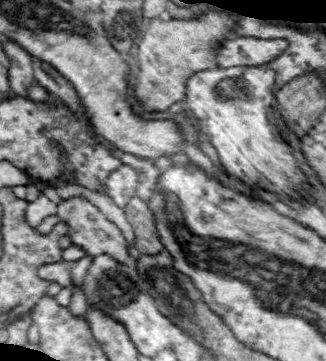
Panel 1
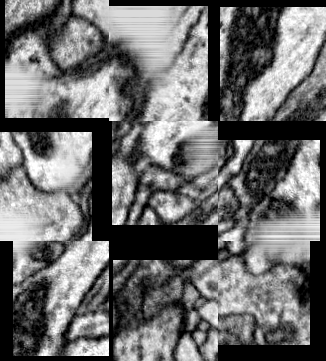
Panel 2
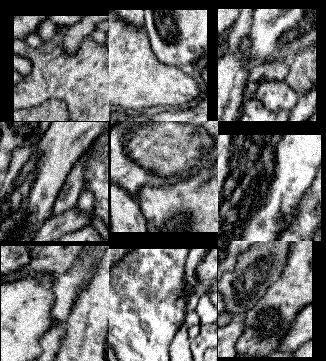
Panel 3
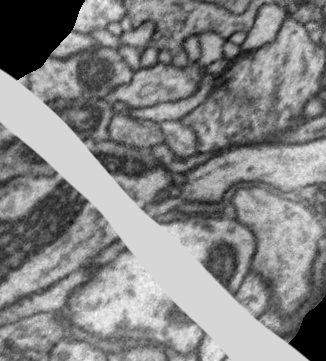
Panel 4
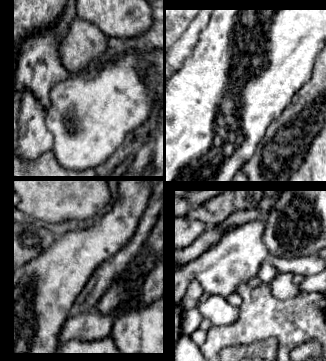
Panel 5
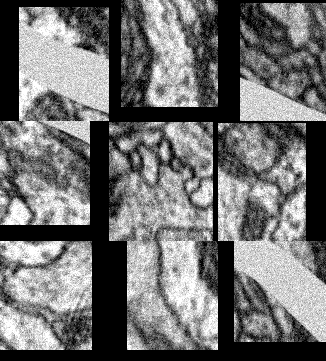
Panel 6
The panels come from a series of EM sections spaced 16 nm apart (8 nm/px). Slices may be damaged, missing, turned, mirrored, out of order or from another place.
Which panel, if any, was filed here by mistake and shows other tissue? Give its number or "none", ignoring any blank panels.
none

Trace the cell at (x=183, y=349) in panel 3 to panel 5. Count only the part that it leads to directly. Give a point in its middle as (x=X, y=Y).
(x=186, y=356)

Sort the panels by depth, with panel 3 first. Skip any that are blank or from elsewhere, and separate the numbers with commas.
3, 4, 1, 6, 2, 5

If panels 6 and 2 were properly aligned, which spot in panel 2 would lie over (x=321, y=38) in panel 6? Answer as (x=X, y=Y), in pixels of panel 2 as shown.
(x=134, y=152)

